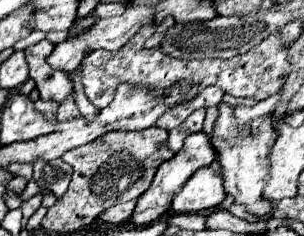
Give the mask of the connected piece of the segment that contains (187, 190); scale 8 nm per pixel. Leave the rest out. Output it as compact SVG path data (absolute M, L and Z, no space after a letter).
M214 160L210 166L200 168L182 186L182 190L172 200L172 210L176 214L194 214L218 206L226 198L222 166Z

